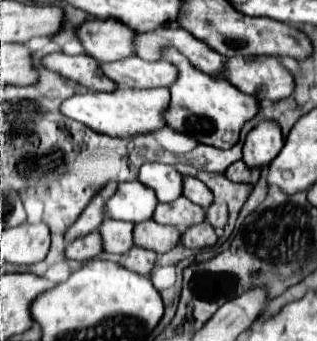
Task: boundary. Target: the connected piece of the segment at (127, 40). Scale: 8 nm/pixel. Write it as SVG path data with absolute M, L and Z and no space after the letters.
M88 18L76 26L76 36L84 52L98 62L114 62L132 54L134 30L118 20Z

